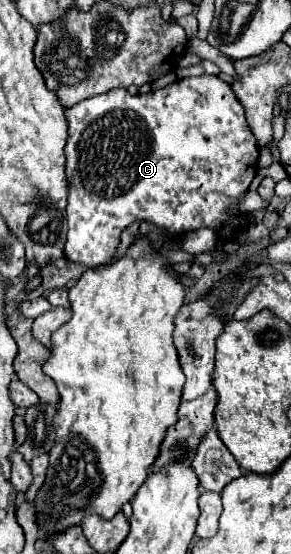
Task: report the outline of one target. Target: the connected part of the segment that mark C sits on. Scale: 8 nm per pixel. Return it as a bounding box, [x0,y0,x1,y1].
[65,74,259,268]

